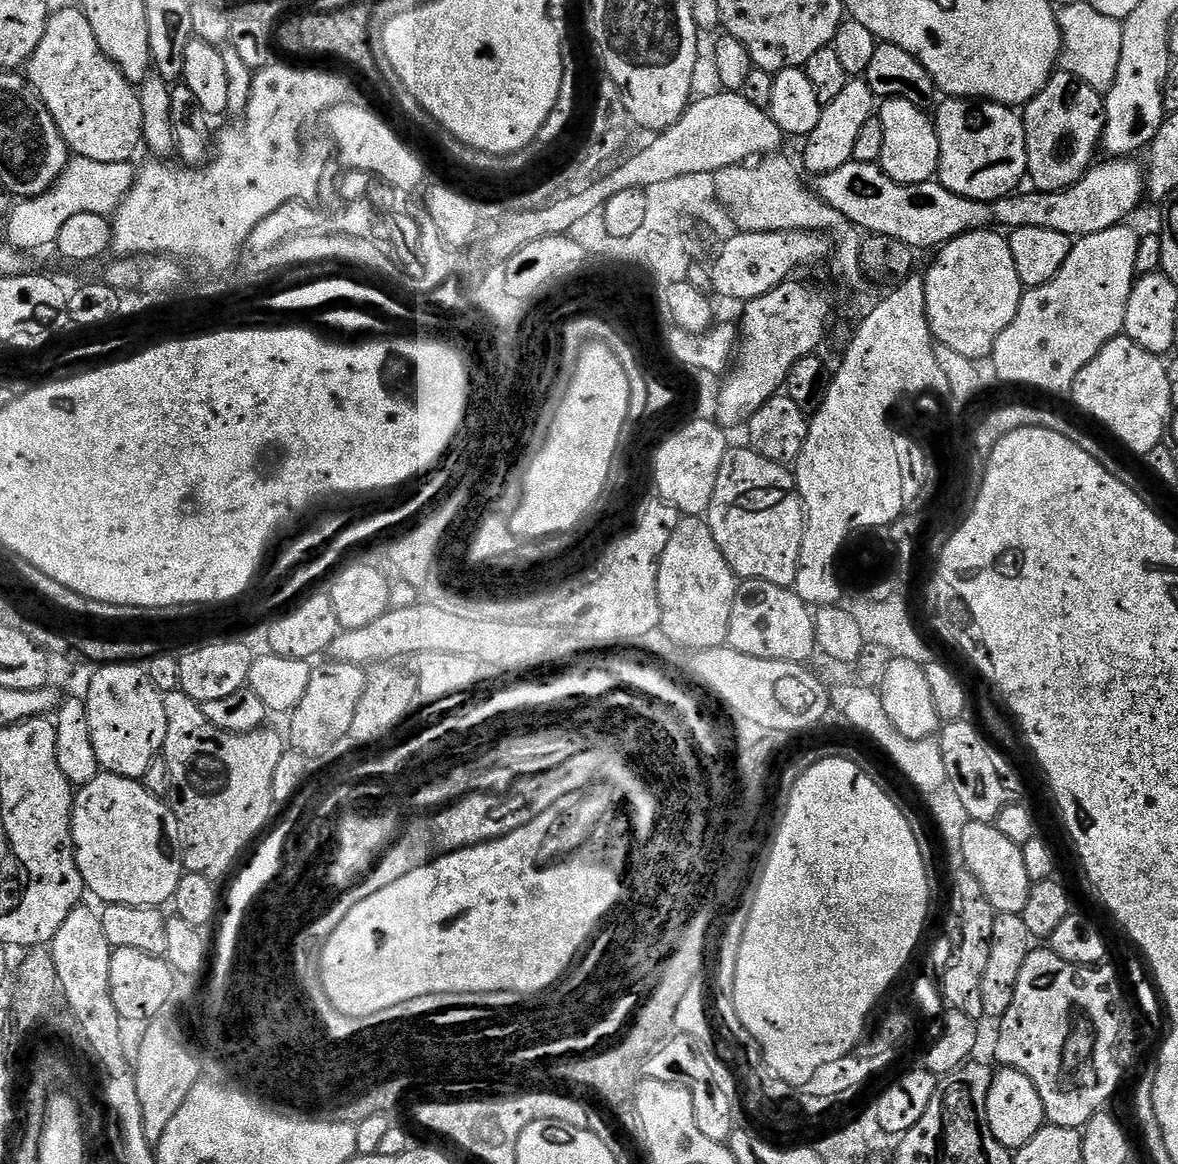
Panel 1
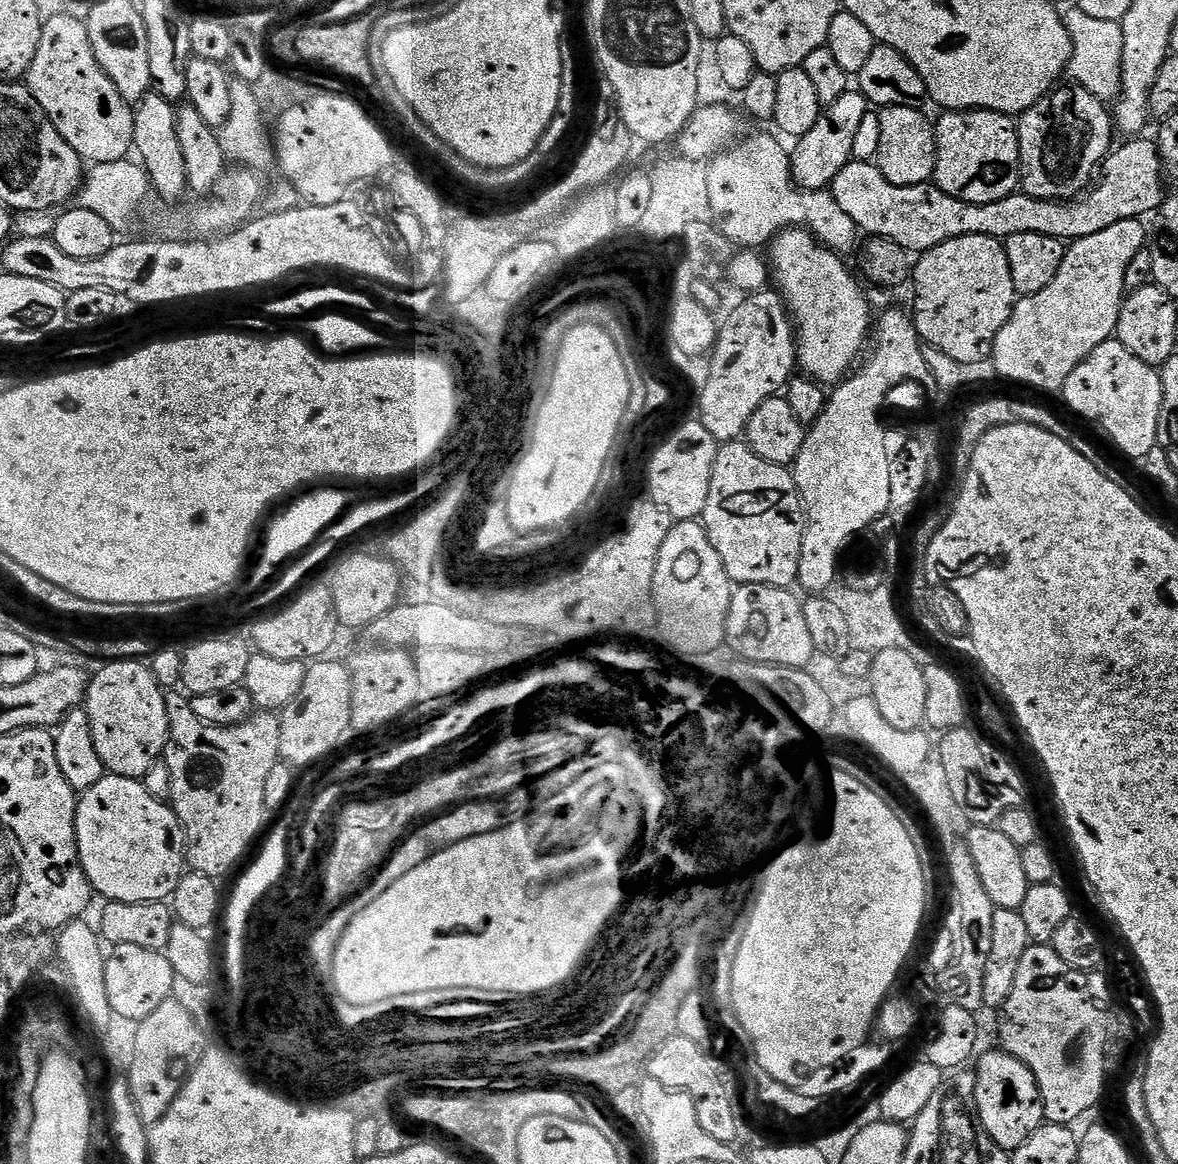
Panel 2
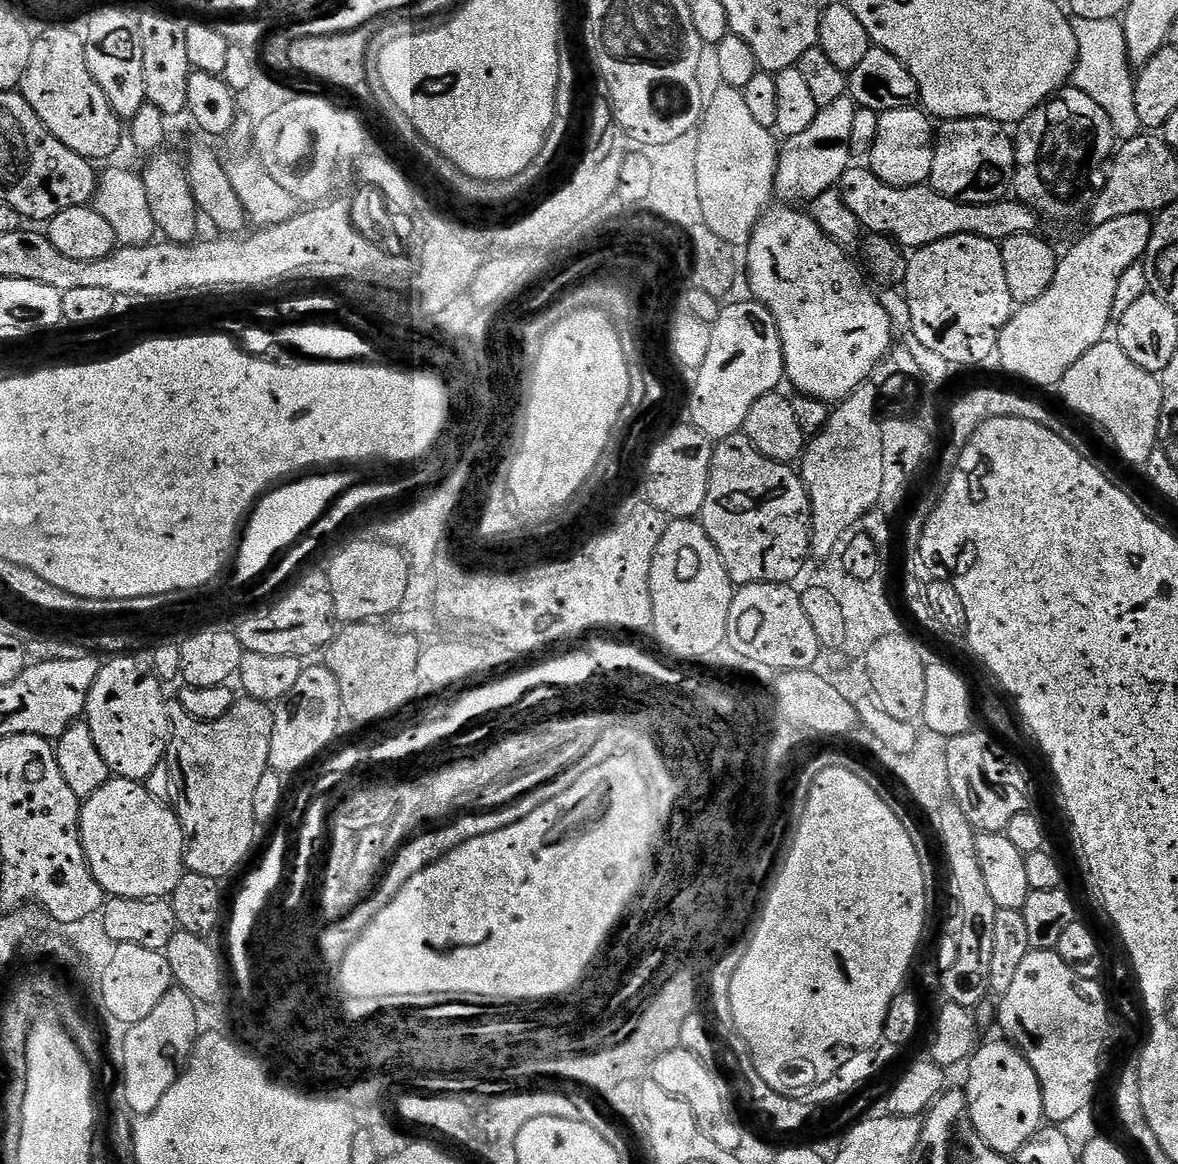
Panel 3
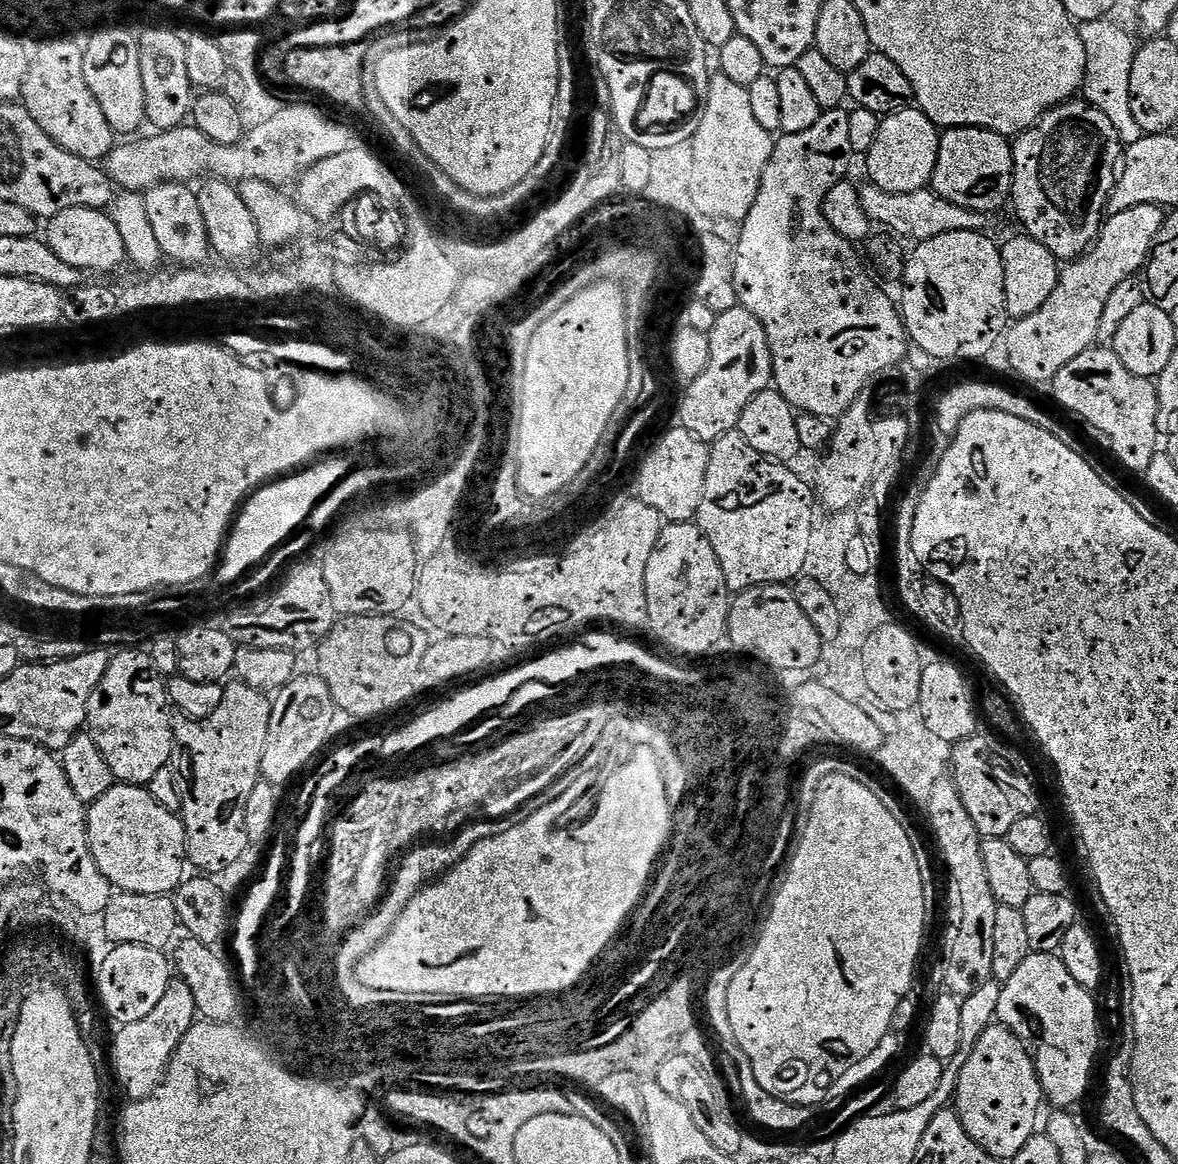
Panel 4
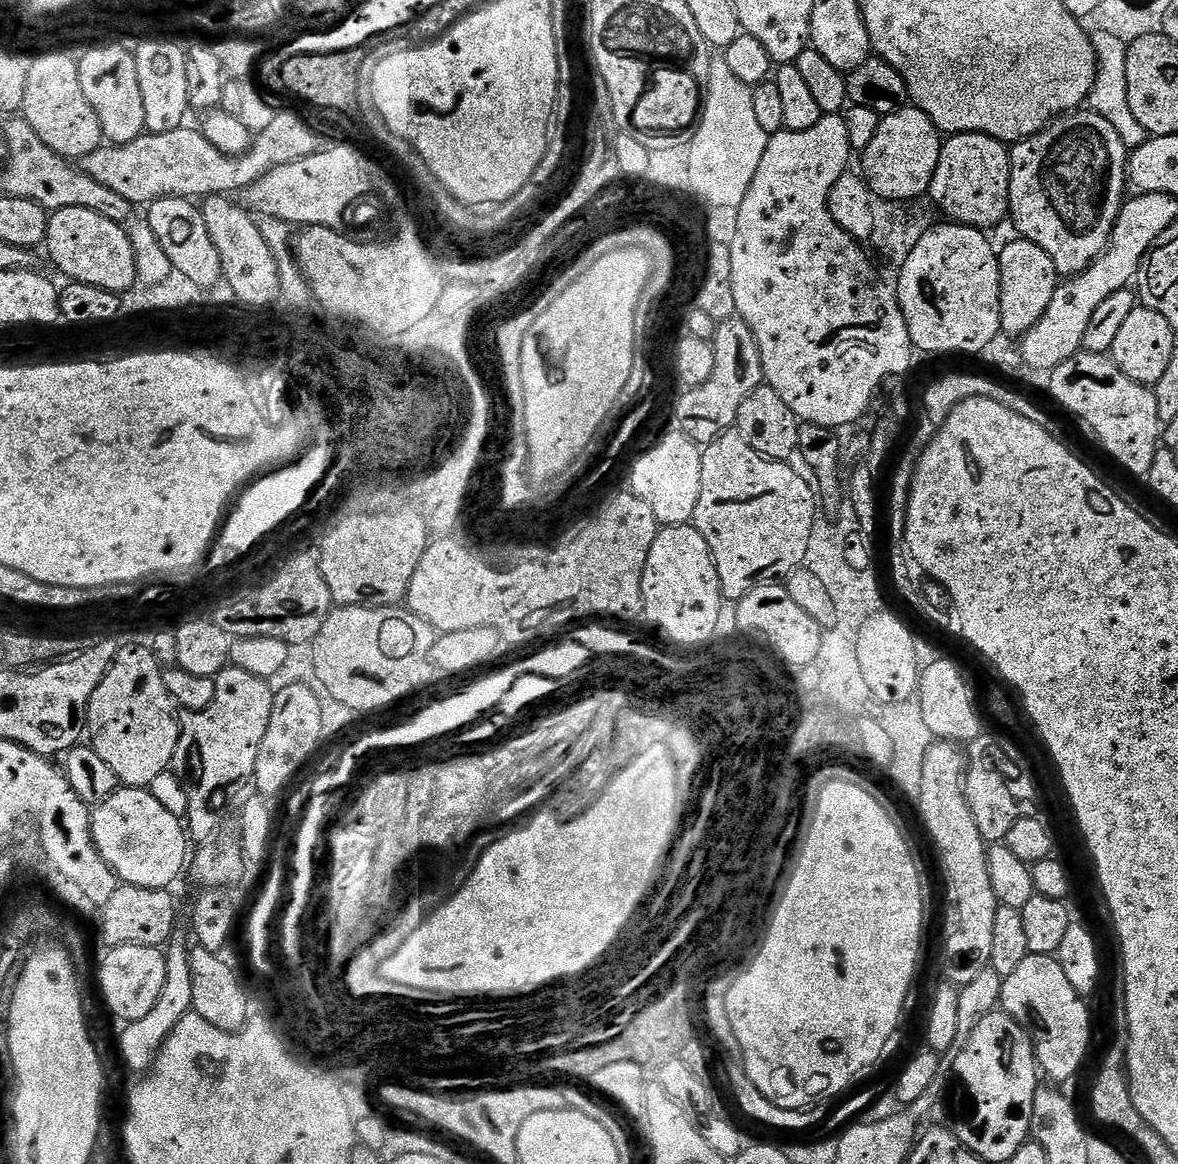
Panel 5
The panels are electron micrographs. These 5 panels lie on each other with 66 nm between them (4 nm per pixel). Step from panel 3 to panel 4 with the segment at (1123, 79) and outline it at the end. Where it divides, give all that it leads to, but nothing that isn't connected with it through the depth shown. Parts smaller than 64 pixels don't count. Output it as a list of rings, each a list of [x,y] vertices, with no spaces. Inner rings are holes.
[[[1112,18],[1086,21],[1079,25],[1080,37],[1086,46],[1086,75],[1082,89],[1083,99],[1090,106],[1102,110],[1106,118],[1118,130],[1121,145],[1138,142],[1146,133],[1138,126],[1134,118],[1134,109],[1130,106],[1130,70],[1134,70],[1137,41],[1132,41],[1133,33],[1115,24]]]

